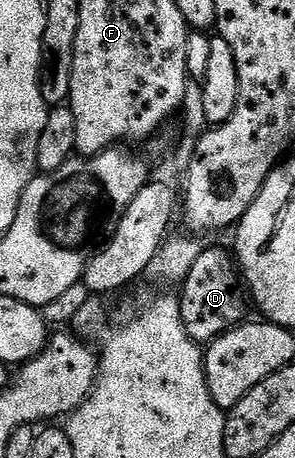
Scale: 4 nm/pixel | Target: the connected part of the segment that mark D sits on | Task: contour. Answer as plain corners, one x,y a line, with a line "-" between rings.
209,245
202,249
200,256
196,256
196,264
192,264
188,276
182,279
180,289
182,289
182,294
180,293
178,303
180,304
180,316
184,320
184,332
188,332
188,336
196,343
215,342
217,338
224,336
224,332
247,321
248,291
240,277
237,261
229,249
221,250
218,246

